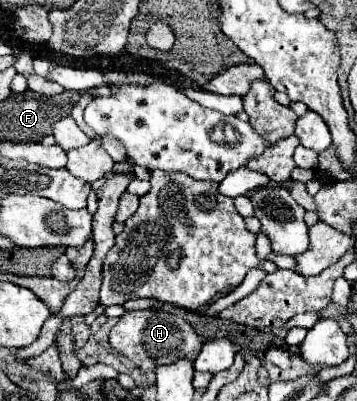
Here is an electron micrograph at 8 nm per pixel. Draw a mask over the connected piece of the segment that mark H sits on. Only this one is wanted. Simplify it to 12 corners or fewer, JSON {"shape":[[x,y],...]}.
{"shape":[[162,309],[130,311],[110,345],[148,383],[158,363],[196,359],[202,337]]}

